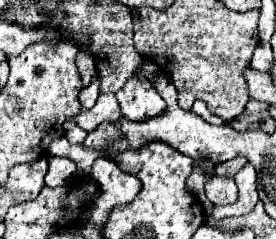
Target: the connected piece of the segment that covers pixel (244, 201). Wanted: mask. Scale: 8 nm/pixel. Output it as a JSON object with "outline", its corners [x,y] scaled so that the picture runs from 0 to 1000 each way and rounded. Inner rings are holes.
{"outline":[[[891,682],[848,741],[855,774],[862,774],[862,833],[841,858],[819,866],[775,866],[768,874],[768,908],[775,916],[812,916],[812,908],[841,908],[841,900],[891,900],[920,874],[920,858],[935,849],[935,808],[928,808],[928,715],[913,699],[913,682]]]}

